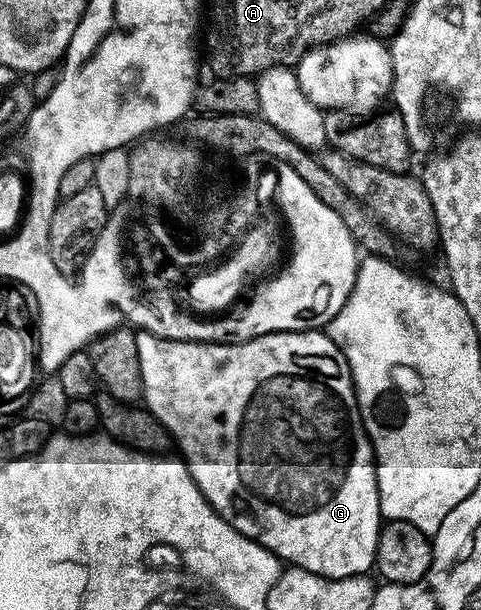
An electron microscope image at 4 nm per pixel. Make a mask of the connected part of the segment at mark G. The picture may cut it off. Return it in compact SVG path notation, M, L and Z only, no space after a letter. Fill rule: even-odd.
M305 329L295 333L269 333L251 341L177 341L167 337L157 337L154 333L135 332L136 347L140 355L140 375L145 408L150 410L166 430L170 432L173 444L178 445L181 460L186 462L188 471L200 487L204 499L236 531L258 541L268 551L275 553L283 562L291 566L307 569L331 581L341 577L360 577L375 568L374 556L378 531L384 524L380 495L378 494L378 467L374 463L374 449L370 446L370 436L362 425L358 410L358 394L354 392L354 380L348 363L325 332Z

